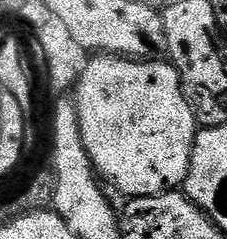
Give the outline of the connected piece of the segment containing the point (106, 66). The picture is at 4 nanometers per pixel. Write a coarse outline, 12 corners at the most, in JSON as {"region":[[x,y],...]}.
{"region":[[101,52],[81,139],[129,198],[180,187],[199,118],[172,62]]}

